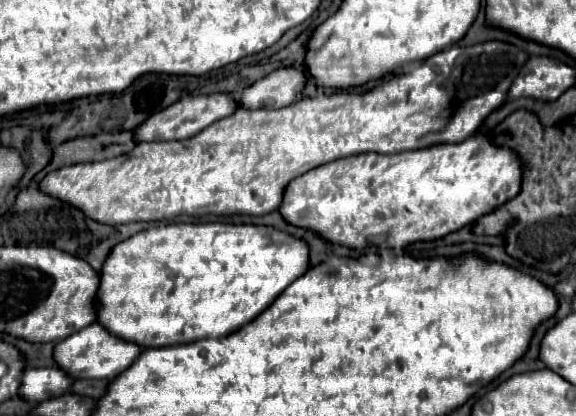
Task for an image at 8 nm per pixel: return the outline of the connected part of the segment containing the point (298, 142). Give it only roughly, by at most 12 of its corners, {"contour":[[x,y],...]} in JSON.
{"contour":[[453,45],[367,93],[243,109],[51,171],[107,225],[265,215],[309,169],[459,143],[529,53]]}

